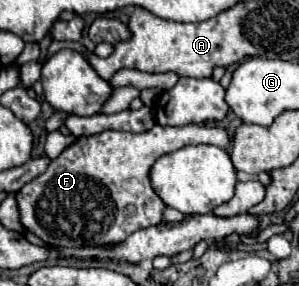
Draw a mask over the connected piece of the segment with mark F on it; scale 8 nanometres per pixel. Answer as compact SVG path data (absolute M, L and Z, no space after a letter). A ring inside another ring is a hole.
M189 123L183 127L153 125L149 131L143 131L143 133L127 133L127 131L107 129L107 131L97 133L97 135L77 137L55 161L51 161L51 165L45 169L45 173L35 177L35 181L27 183L17 193L21 223L25 229L29 229L31 233L35 233L37 237L41 237L45 243L49 243L53 247L117 245L117 243L125 241L133 231L163 223L163 209L167 205L163 205L161 197L151 189L149 173L151 173L153 163L161 155L173 153L173 151L187 147L187 145L199 145L199 143L217 145L217 147L229 151L231 149L231 135L227 133L227 129L221 129L215 125ZM129 179L137 179L137 183L139 183L137 191L127 189L125 183Z

